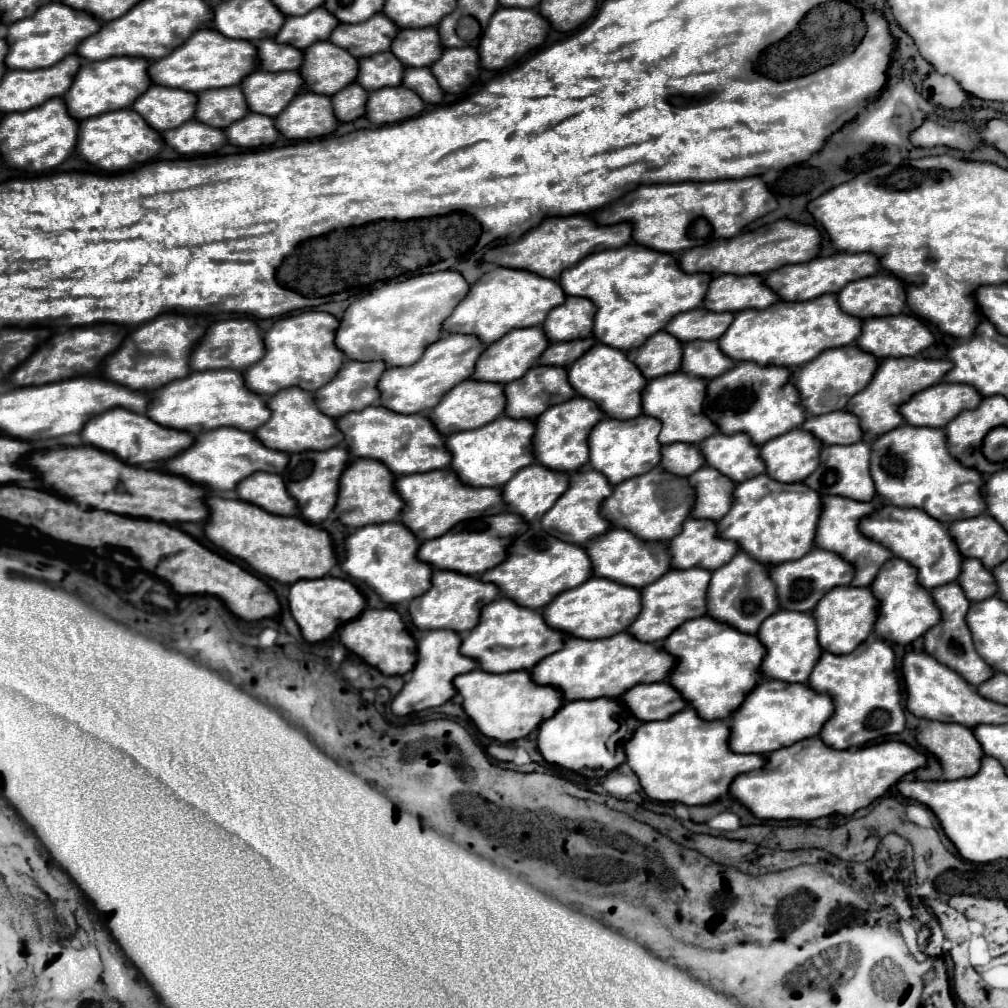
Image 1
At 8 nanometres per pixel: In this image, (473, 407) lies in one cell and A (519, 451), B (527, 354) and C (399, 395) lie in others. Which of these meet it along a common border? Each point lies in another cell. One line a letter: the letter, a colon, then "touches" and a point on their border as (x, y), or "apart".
A: touches (476, 427)
B: touches (488, 381)
C: touches (448, 391)

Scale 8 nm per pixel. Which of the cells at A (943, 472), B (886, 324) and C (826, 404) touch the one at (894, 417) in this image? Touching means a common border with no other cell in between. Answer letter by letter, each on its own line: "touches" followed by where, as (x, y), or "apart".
A: touches (887, 431)
B: touches (901, 357)
C: touches (865, 385)

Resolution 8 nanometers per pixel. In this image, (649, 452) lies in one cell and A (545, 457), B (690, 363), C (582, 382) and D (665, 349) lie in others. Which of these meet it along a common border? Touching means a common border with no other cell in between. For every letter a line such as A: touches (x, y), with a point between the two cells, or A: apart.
A: touches (588, 436)
B: apart
C: touches (623, 419)
D: apart

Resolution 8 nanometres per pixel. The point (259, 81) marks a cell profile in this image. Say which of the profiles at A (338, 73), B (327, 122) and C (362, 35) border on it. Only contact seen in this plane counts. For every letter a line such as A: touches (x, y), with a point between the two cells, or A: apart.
A: touches (302, 79)
B: touches (289, 103)
C: apart

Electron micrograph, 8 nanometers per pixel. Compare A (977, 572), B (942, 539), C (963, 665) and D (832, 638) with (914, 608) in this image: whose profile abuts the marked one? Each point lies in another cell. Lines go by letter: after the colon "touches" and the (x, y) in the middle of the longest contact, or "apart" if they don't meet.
A: apart
B: touches (915, 570)
C: touches (937, 610)
D: touches (877, 608)

